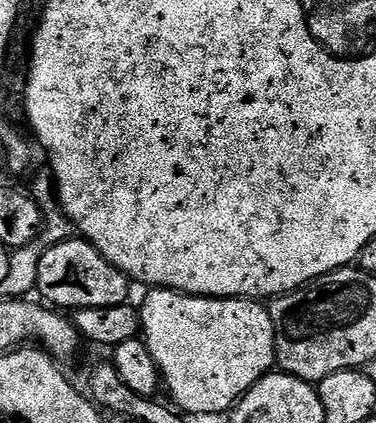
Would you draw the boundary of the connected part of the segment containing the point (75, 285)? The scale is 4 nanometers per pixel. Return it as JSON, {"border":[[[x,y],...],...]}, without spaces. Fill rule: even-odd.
{"border":[[[78,235],[56,243],[40,259],[36,293],[43,297],[39,297],[43,302],[62,311],[125,305],[131,300],[130,288],[130,278],[124,276],[112,263],[108,263],[108,259],[96,251],[91,241]]]}

